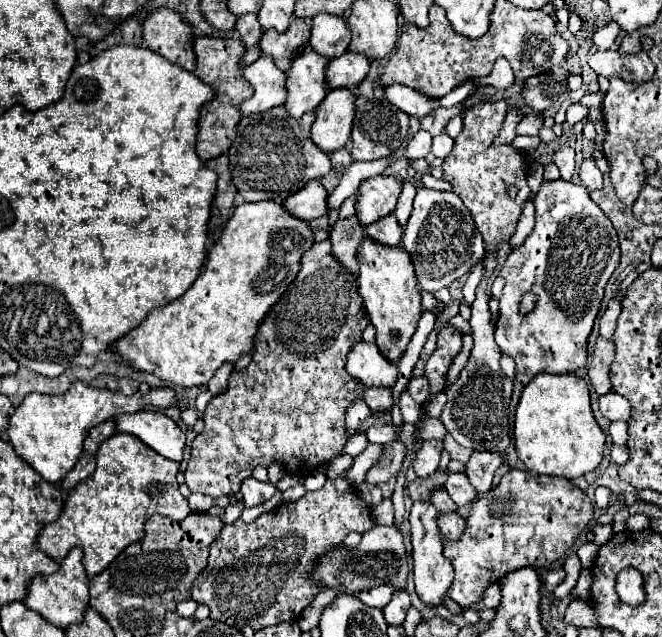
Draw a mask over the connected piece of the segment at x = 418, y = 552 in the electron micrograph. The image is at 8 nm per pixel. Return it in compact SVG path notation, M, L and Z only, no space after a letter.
M414 502L412 510L410 510L410 518L408 518L410 524L412 524L412 546L414 546L412 558L414 558L416 594L420 596L422 602L432 604L432 606L442 604L442 600L444 600L444 596L448 592L448 586L452 584L452 578L454 578L452 564L442 554L444 542L440 538L440 530L438 530L438 524L436 524L438 514L440 512L432 506L432 502Z

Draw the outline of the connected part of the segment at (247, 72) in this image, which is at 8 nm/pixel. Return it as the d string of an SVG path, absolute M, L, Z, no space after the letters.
M260 56L254 64L244 68L244 78L252 84L254 96L242 102L242 114L268 112L286 102L286 74L276 68L270 56Z

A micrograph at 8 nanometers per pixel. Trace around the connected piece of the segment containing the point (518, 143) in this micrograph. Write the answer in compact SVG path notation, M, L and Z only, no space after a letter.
M516 136L511 145L521 151L535 150L540 144L538 136Z

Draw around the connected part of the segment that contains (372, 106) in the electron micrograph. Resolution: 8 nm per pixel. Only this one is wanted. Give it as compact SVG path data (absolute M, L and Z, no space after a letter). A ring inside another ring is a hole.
M368 100L356 110L354 128L352 128L352 158L354 160L380 160L388 158L402 144L406 144L410 116L400 108L392 106L388 100Z

